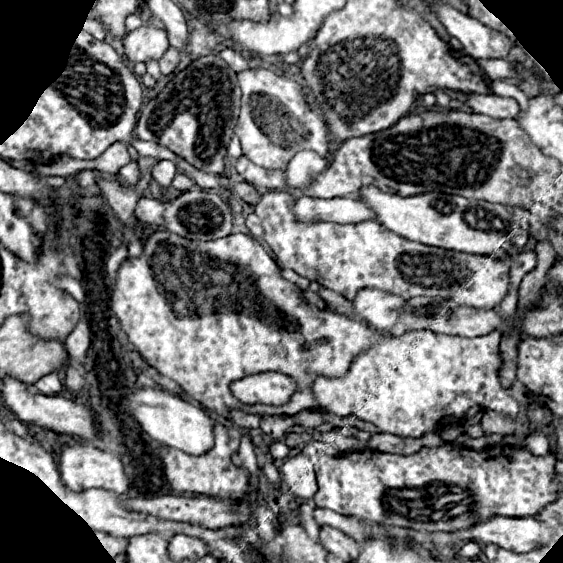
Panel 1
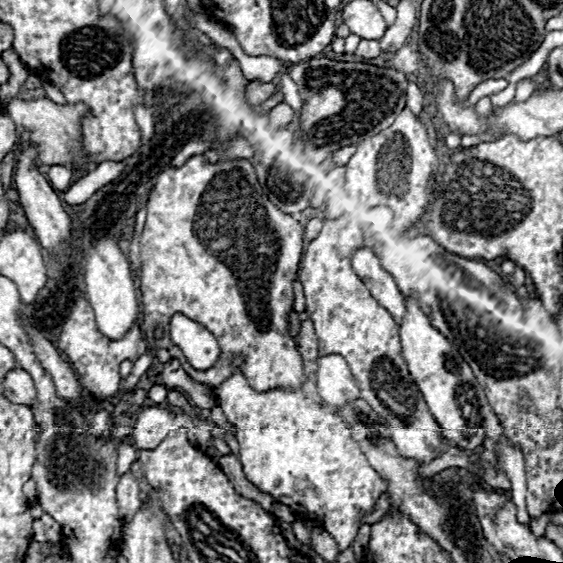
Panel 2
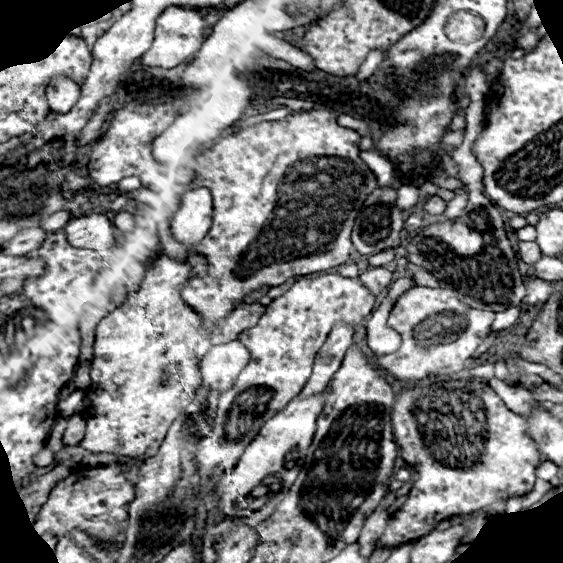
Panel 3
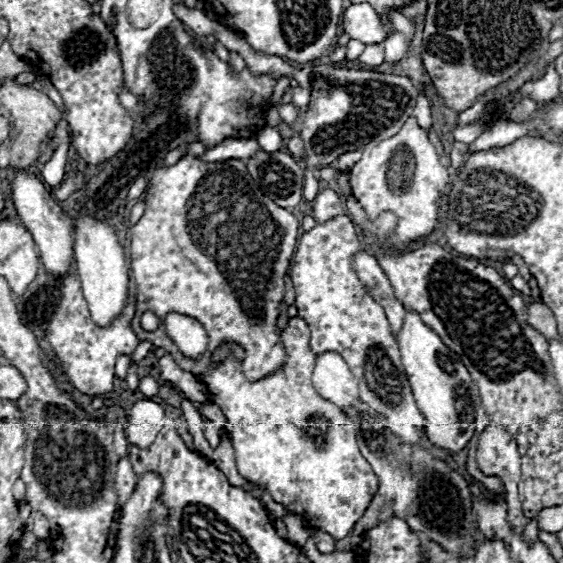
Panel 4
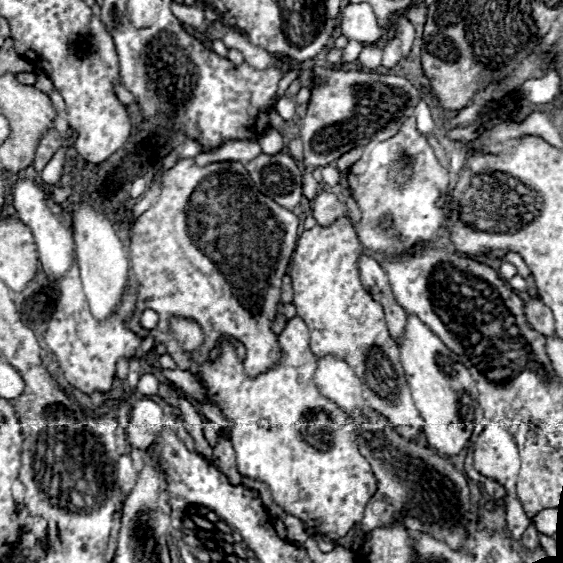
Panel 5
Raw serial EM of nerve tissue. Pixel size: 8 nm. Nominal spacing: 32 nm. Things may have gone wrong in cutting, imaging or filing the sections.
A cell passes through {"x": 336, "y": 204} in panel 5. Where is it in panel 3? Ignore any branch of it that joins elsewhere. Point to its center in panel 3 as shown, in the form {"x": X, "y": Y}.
{"x": 377, "y": 280}

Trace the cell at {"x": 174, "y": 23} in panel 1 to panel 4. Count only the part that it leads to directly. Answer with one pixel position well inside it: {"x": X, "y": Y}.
{"x": 396, "y": 46}

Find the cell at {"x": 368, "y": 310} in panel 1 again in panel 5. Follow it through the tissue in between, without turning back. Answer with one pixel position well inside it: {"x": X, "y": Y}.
{"x": 334, "y": 378}

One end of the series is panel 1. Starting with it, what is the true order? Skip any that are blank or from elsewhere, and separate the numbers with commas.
1, 2, 3, 4, 5

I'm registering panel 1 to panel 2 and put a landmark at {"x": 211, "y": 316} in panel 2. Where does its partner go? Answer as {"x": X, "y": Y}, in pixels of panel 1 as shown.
{"x": 254, "y": 360}

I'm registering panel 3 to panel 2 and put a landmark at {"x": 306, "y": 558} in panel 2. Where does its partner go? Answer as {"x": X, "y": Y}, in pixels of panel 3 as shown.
{"x": 53, "y": 417}

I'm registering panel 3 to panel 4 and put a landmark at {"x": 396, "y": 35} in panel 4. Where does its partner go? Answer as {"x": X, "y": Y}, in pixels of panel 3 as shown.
{"x": 557, "y": 262}

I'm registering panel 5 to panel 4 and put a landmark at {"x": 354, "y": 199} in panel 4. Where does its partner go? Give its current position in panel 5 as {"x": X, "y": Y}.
{"x": 354, "y": 199}

